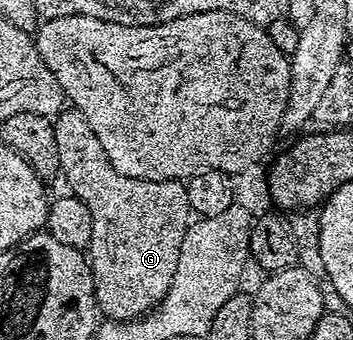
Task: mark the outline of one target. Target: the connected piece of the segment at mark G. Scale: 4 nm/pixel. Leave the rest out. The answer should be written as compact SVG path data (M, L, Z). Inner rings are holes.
M76 110L59 112L53 117L53 122L61 179L66 179L70 187L67 189L79 196L88 210L92 210L92 238L88 259L90 273L94 276L97 311L105 319L115 322L139 319L147 312L153 312L164 298L168 286L172 286L172 274L176 274L176 262L180 262L180 246L184 242L186 229L192 223L185 183L181 180L141 180L120 174L108 162L104 146L100 146L92 134L92 126L88 126L88 122Z

